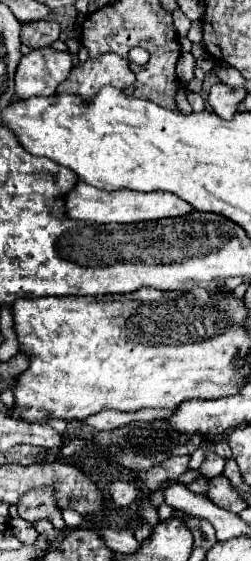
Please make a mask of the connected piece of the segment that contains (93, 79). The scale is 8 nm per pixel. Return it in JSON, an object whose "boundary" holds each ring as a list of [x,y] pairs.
{"boundary":[[[106,53],[98,59],[88,59],[72,67],[68,79],[58,85],[56,93],[76,93],[82,97],[94,97],[100,87],[111,85],[126,89],[134,83],[134,73],[126,59]]]}

